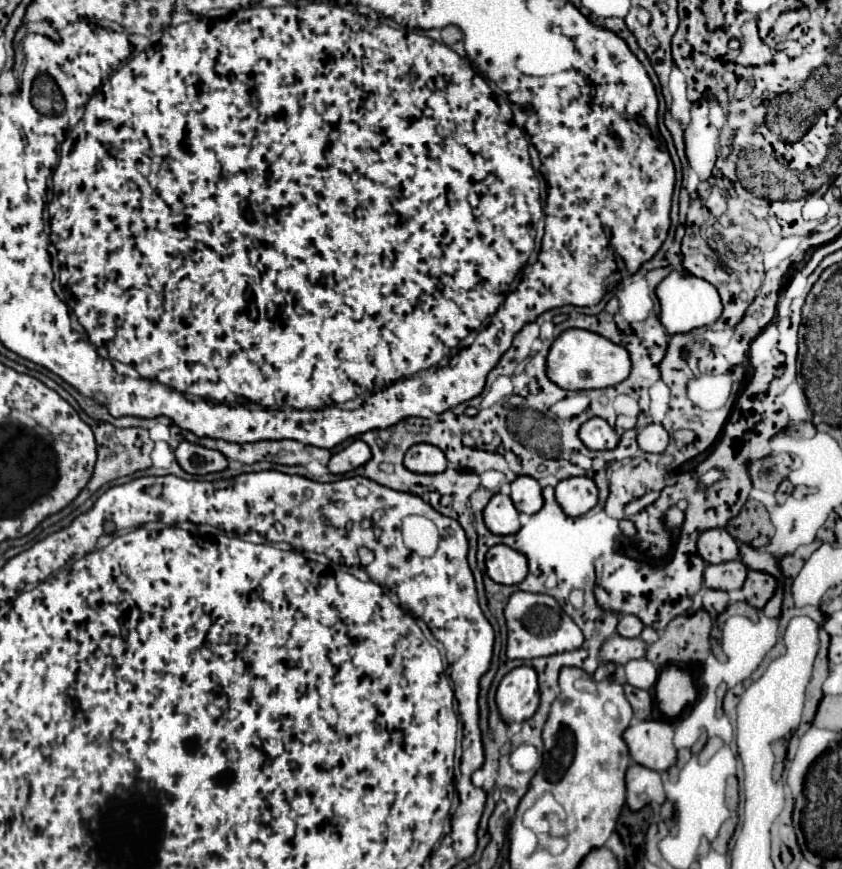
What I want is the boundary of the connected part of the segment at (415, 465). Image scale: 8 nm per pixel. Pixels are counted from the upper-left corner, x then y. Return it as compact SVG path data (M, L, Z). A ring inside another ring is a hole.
M415 444L405 454L405 468L417 474L439 474L447 468L447 458L437 446Z

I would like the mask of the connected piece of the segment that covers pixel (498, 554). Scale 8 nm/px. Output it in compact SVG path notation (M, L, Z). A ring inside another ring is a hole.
M497 544L487 552L487 574L499 584L519 584L527 576L527 558L505 544Z

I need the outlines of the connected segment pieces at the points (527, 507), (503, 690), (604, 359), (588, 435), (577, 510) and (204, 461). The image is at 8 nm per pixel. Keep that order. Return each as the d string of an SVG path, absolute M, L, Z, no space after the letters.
M519 476L511 482L511 500L515 508L523 514L535 514L543 508L543 494L541 484L531 476Z
M519 666L511 670L503 676L495 700L501 720L507 726L529 720L539 706L537 672L531 666Z
M571 328L555 338L547 356L547 376L551 382L565 390L591 390L591 388L607 388L623 382L631 372L629 352L607 340L601 334Z
M603 418L587 420L579 430L579 438L589 450L613 450L619 444L619 434Z
M573 476L573 478L565 478L557 484L555 496L565 514L581 516L597 504L599 490L597 490L597 484L593 478Z
M183 440L175 452L179 466L189 474L209 474L209 472L221 472L229 466L227 458L219 450L209 450L199 444L191 444Z

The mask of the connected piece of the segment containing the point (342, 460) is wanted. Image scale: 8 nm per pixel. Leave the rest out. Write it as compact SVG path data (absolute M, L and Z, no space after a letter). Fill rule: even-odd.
M355 440L345 450L333 454L333 458L329 460L329 472L331 474L345 474L345 472L351 472L351 470L363 466L369 460L371 460L369 446L363 440Z

